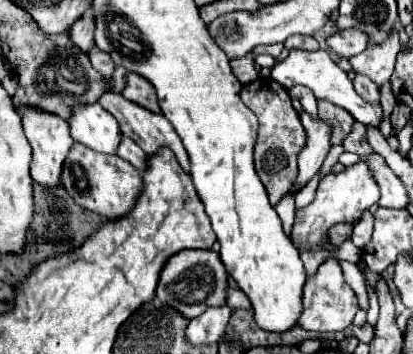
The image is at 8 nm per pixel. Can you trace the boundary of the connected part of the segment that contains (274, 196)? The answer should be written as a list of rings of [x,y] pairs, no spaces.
[[[258,77],[256,81],[242,87],[240,97],[260,121],[258,141],[254,147],[254,165],[268,191],[270,203],[276,205],[294,185],[294,175],[298,173],[298,151],[302,151],[302,145],[306,145],[306,131],[300,123],[300,115],[292,107],[288,91],[280,83],[274,83],[274,79]]]

